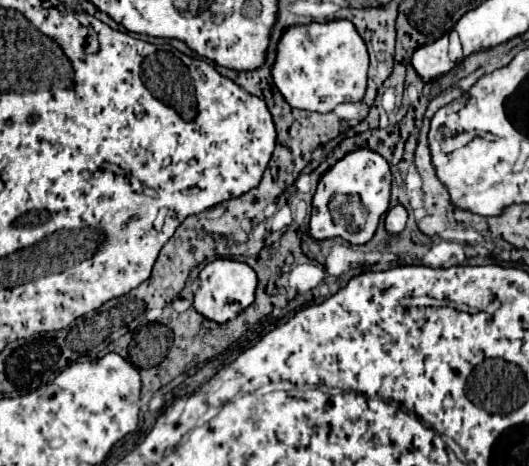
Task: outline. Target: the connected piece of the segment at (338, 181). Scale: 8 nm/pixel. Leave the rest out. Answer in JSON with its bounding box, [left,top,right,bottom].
[310,149,390,245]

